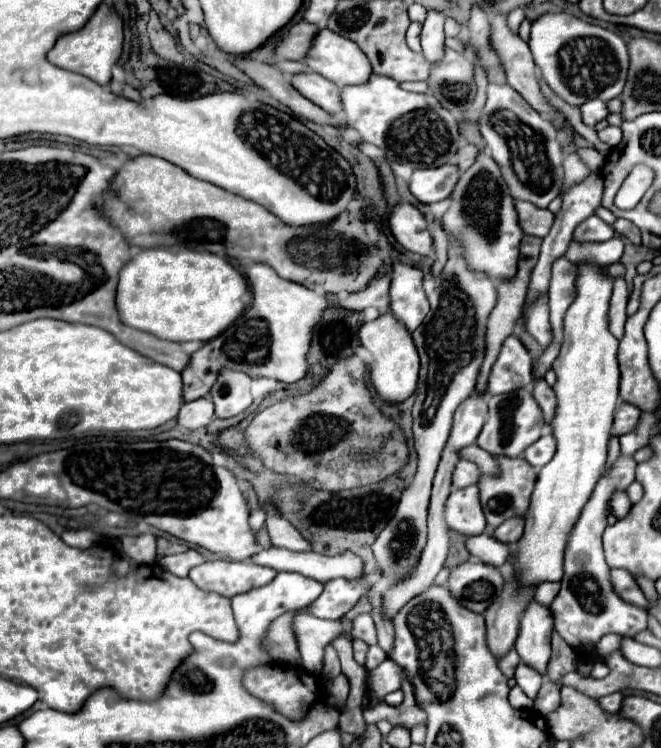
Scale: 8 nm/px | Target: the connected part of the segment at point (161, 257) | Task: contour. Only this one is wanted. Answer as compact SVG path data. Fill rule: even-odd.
M152 248L142 250L122 268L116 306L120 320L136 330L170 342L208 342L242 314L246 292L246 278L224 256L196 250L170 252L166 248Z

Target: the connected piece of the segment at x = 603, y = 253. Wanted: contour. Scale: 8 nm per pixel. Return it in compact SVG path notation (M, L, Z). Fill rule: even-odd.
M614 236L606 242L570 242L566 258L570 262L596 262L600 266L610 266L620 260L624 252L624 242L620 236Z

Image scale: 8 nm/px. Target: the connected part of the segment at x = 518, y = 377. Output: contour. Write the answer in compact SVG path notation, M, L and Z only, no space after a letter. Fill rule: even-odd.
M508 336L502 344L500 356L492 366L488 392L506 394L532 384L532 358L518 336Z

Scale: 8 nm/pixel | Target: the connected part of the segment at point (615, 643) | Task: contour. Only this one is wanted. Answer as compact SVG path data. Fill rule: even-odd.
M606 634L596 645L596 653L598 653L601 658L605 658L612 652L620 649L621 640L622 636L620 636L620 634Z

